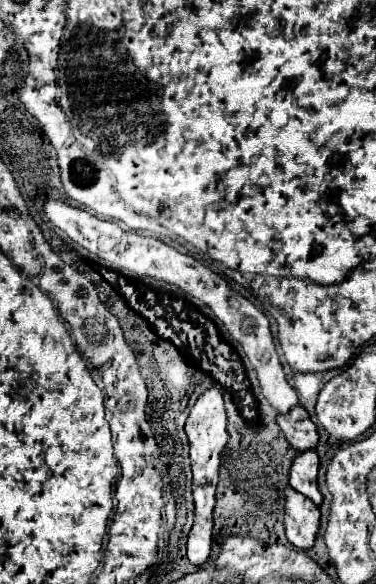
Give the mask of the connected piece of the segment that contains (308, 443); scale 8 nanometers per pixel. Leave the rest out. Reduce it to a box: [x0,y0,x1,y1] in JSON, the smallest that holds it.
[277,405,319,453]

